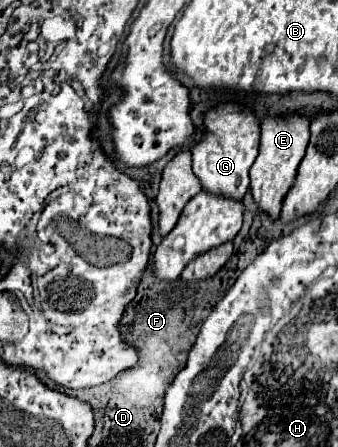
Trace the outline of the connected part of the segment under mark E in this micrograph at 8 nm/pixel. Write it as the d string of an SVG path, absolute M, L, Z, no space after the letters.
M290 116L290 118L280 118L280 120L264 120L262 122L262 136L260 136L260 152L256 162L250 168L250 190L254 196L256 206L274 222L280 216L280 208L284 202L284 196L288 194L288 190L292 188L292 184L296 182L296 174L298 174L298 166L304 158L306 146L308 146L308 138L310 138L310 130L308 130L308 120L298 118L298 116Z

